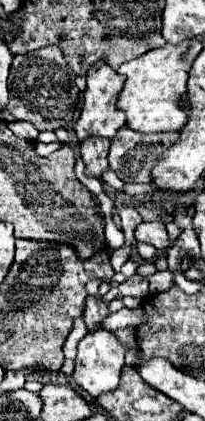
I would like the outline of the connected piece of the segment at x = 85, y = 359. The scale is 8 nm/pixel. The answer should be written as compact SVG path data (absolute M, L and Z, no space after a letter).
M89 332L77 344L73 380L93 398L103 392L115 390L119 386L121 368L125 364L123 356L125 348L117 340L117 336L113 336L113 332Z

